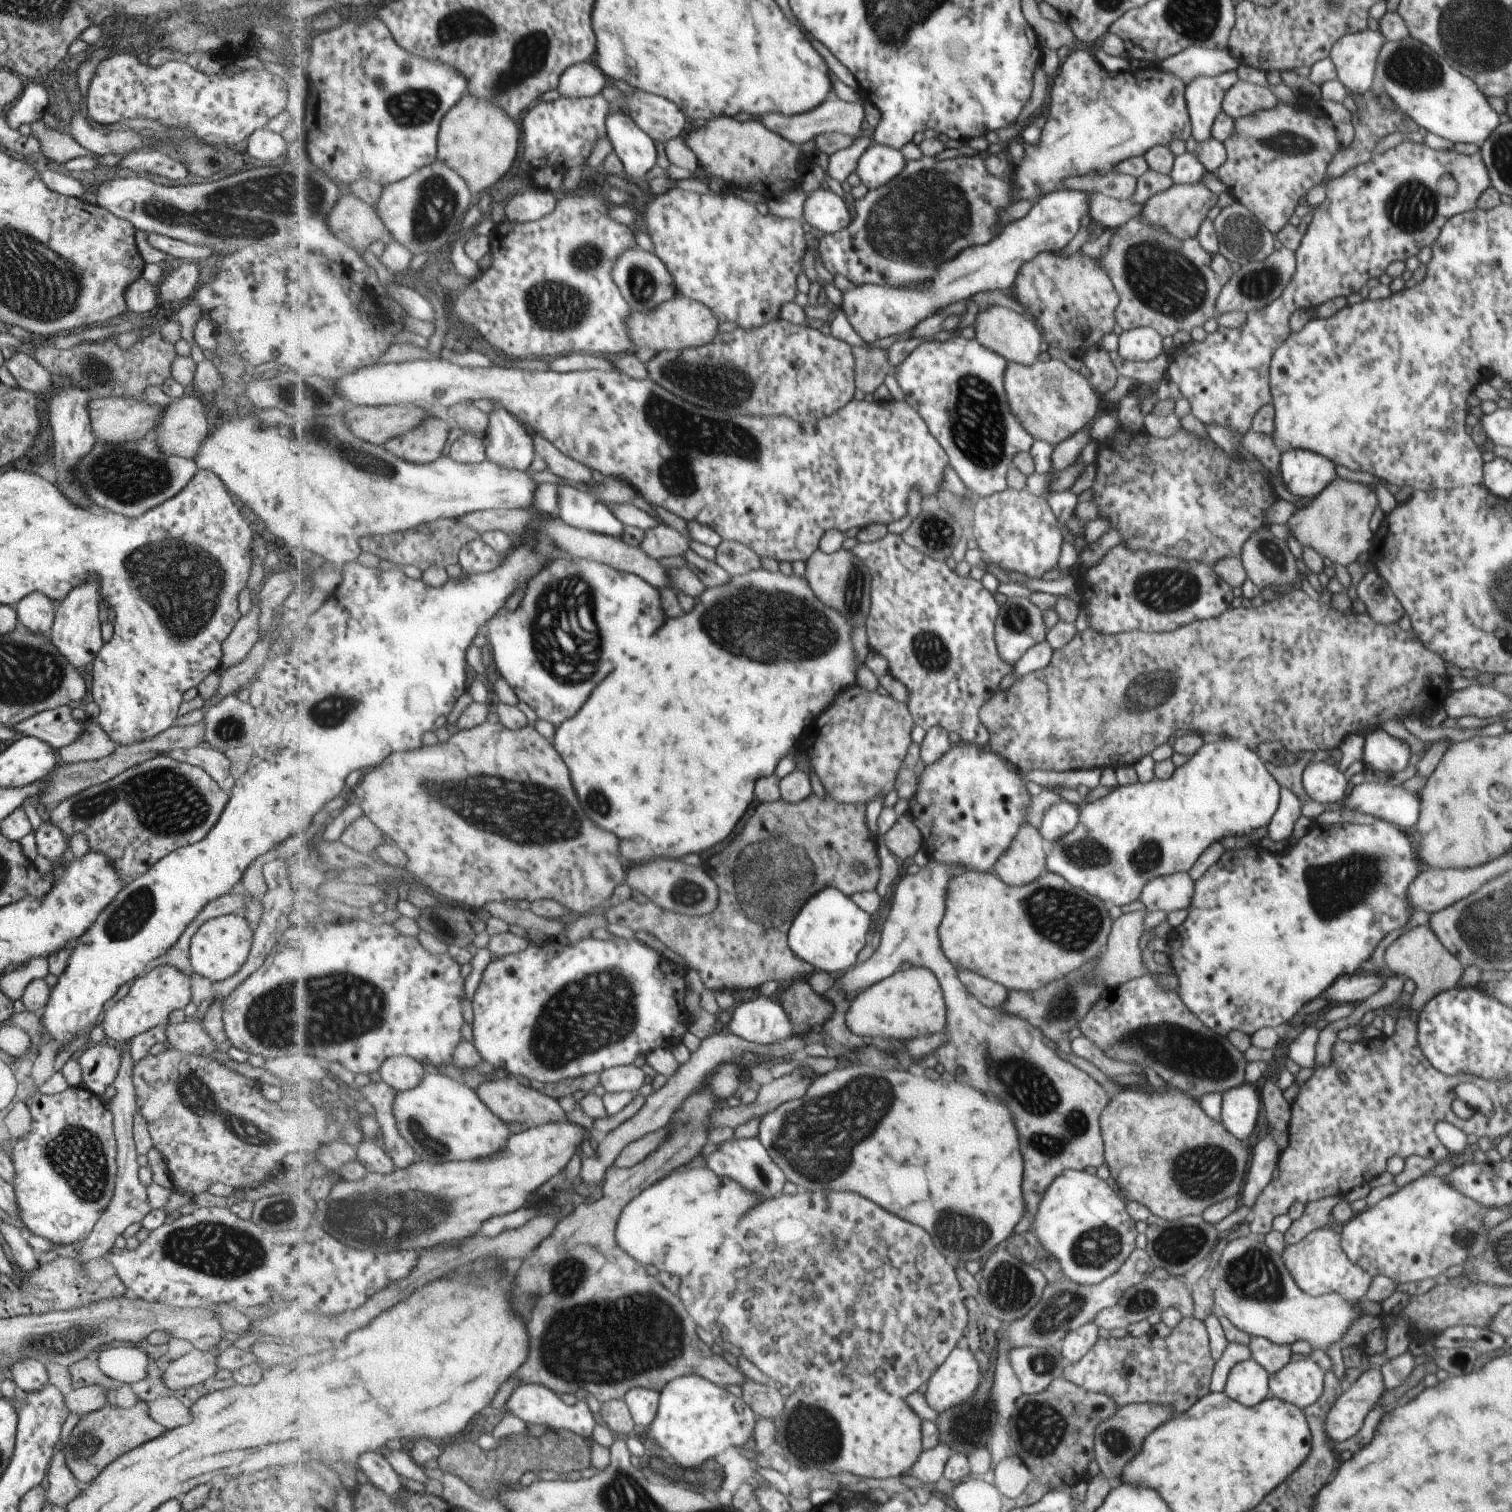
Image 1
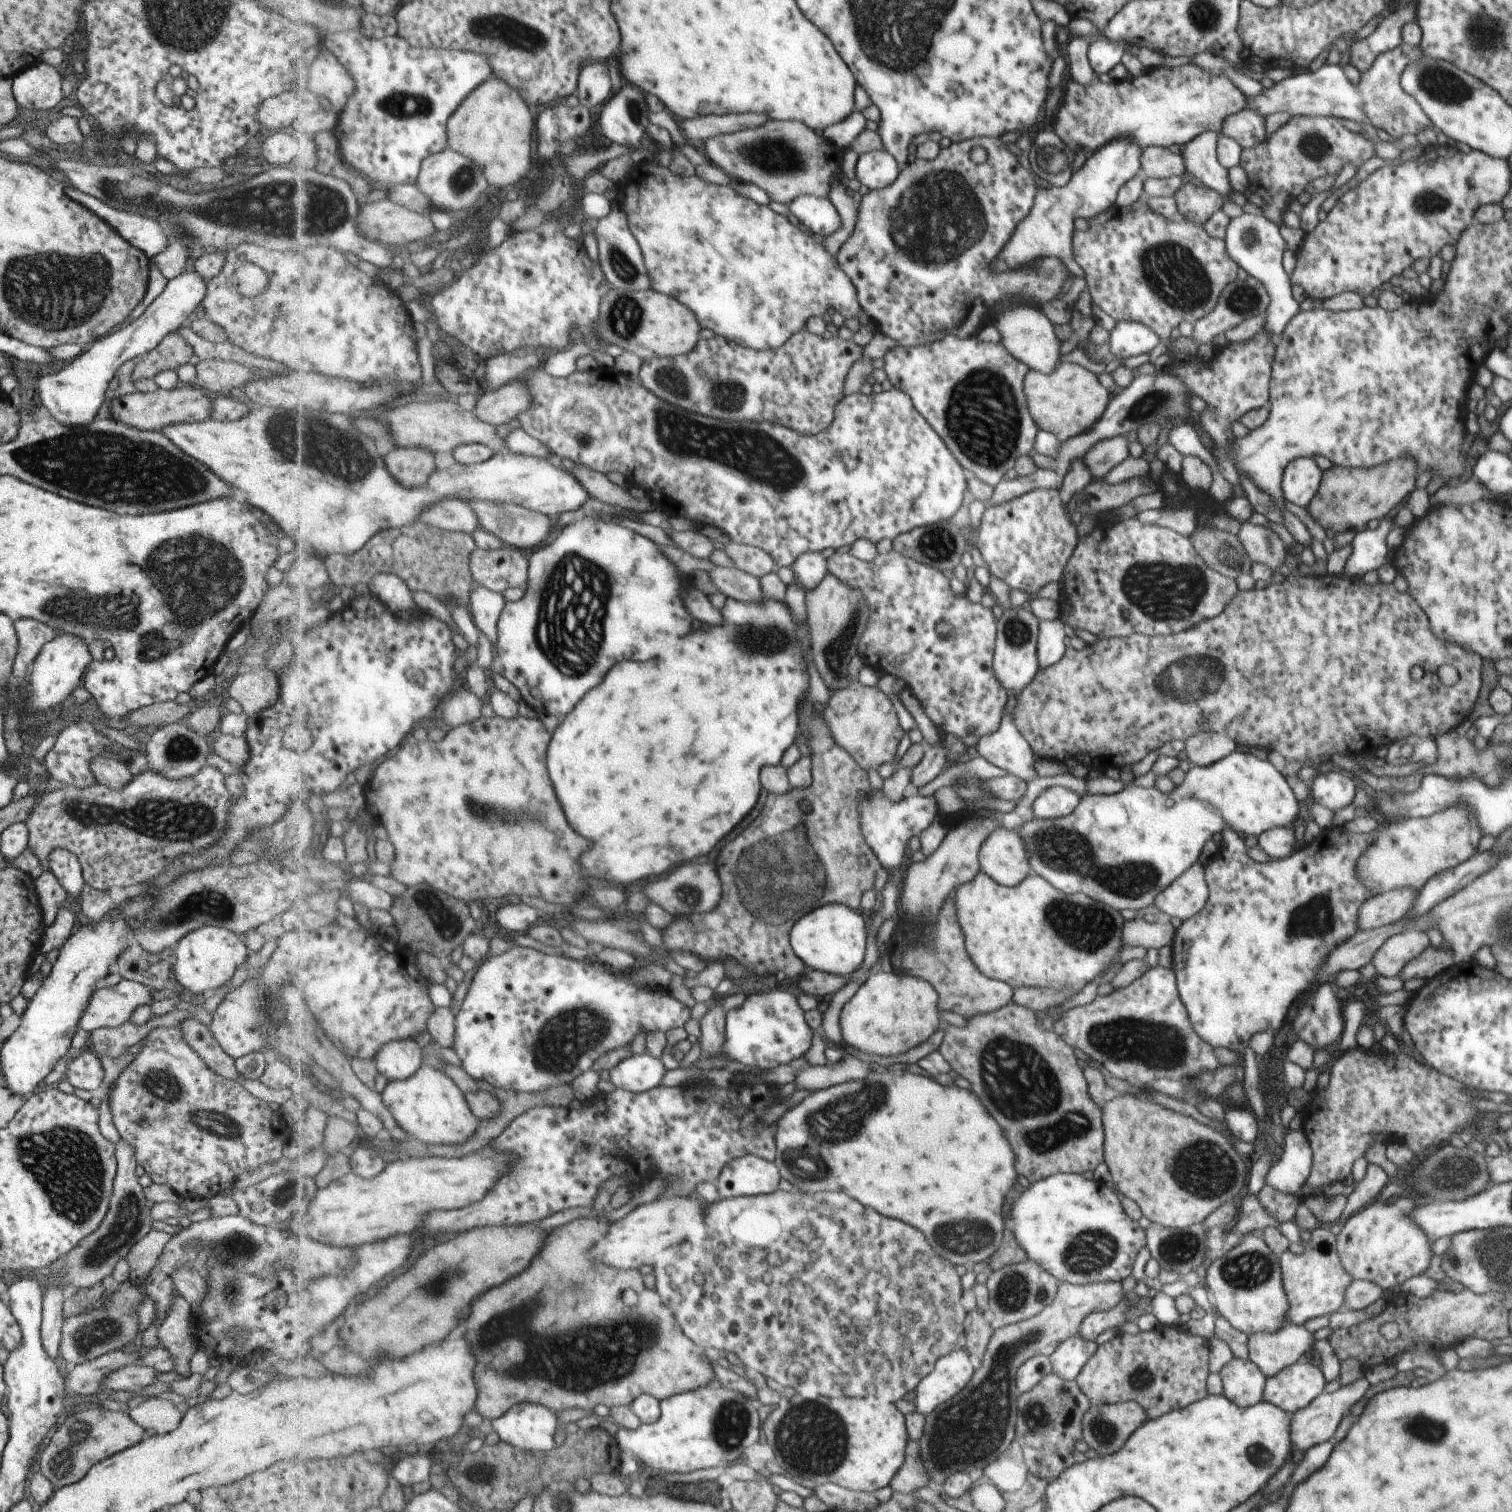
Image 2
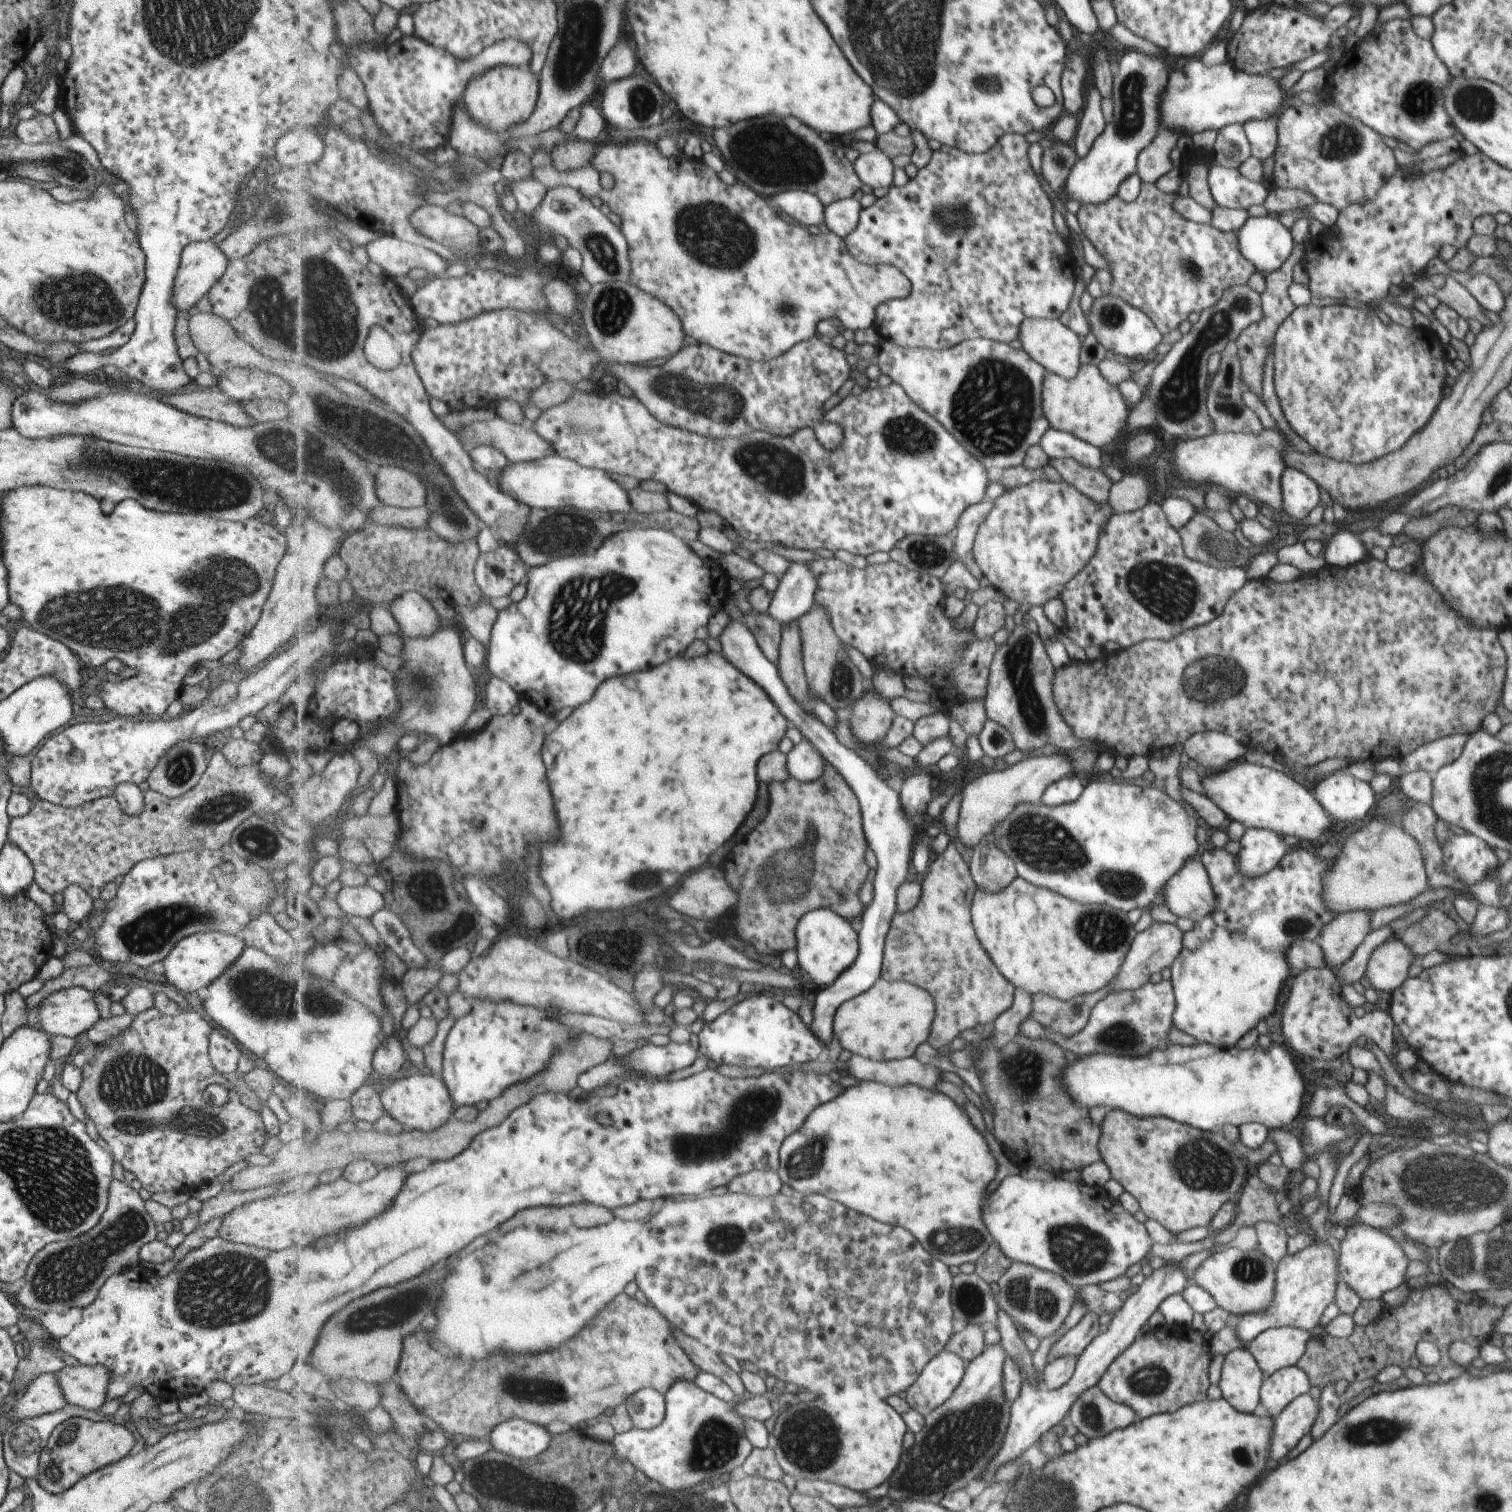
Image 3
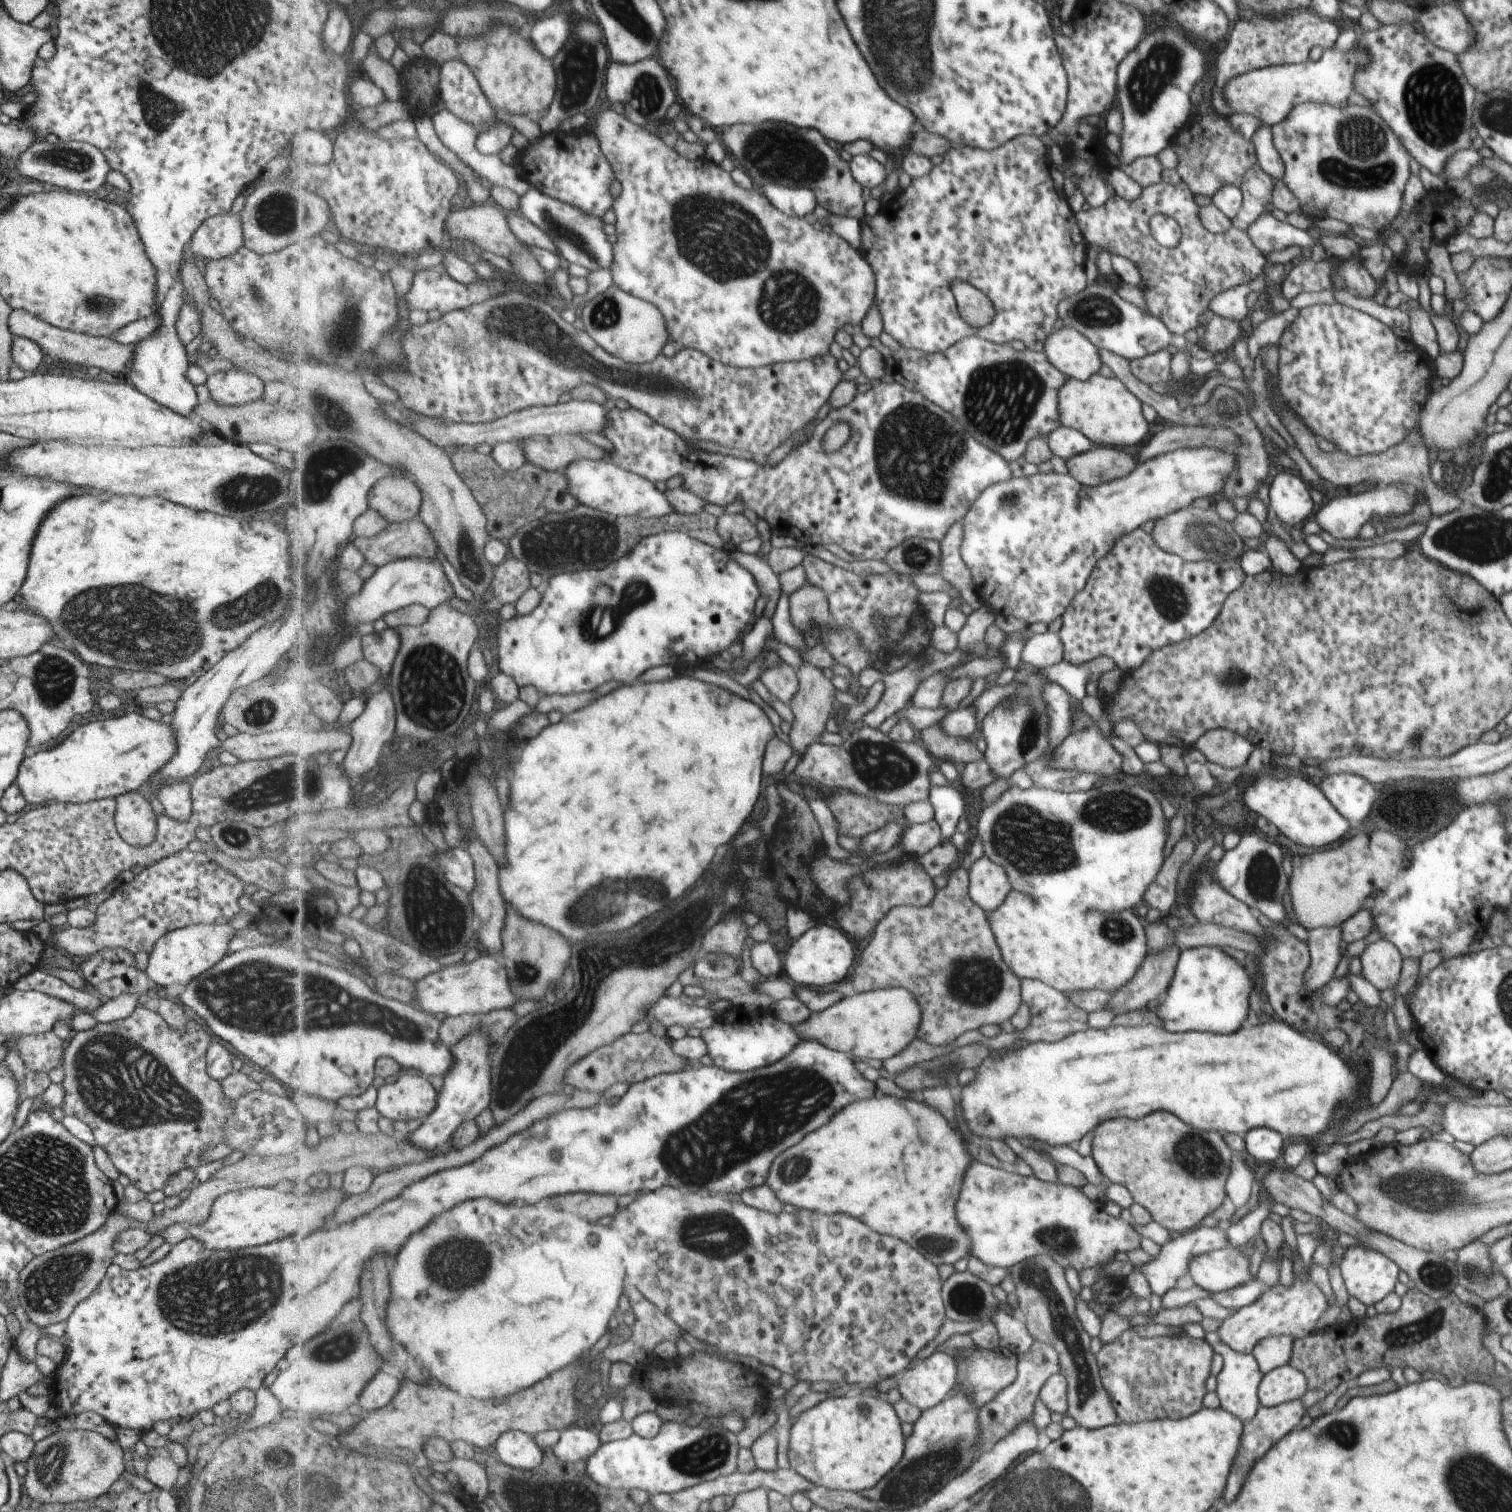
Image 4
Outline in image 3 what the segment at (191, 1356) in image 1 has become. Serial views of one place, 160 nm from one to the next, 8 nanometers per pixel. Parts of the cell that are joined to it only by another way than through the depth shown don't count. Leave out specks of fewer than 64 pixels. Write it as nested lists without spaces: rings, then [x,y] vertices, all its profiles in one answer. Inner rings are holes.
[[[103,1365],[61,1367],[55,1372],[67,1405],[97,1411],[106,1400],[112,1372]]]

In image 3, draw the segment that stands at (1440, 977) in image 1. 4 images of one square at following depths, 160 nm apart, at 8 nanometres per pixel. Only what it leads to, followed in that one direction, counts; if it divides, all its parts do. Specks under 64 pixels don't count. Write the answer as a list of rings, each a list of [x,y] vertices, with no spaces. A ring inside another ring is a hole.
[[[1399,937],[1393,938],[1390,941],[1383,941],[1373,949],[1364,974],[1378,996],[1383,996],[1380,993],[1391,994],[1409,976],[1409,966],[1413,963],[1417,963],[1417,957],[1414,957],[1409,947]]]

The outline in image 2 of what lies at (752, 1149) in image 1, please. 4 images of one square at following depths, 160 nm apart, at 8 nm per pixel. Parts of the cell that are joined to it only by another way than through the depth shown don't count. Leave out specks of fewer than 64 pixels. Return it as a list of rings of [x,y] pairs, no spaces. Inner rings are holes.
[[[747,1153],[734,1158],[719,1175],[717,1190],[720,1199],[766,1195],[779,1191],[781,1171],[775,1161]]]

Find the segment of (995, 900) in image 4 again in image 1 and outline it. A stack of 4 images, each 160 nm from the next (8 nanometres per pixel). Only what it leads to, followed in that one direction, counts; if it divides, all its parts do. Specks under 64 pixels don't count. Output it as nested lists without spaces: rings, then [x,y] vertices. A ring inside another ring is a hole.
[[[1027,823],[1014,842],[1007,846],[1007,850],[999,854],[990,873],[1006,886],[1022,886],[1032,882],[1037,876],[1046,873],[1045,848],[1046,843],[1037,830]]]

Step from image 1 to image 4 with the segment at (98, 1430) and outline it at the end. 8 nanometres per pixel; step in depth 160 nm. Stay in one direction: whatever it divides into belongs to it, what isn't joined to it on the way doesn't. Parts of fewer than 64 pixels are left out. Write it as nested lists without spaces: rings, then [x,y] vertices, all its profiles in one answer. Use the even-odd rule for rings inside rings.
[[[58,1430],[34,1443],[30,1457],[24,1462],[22,1490],[44,1506],[88,1505],[107,1493],[109,1486],[121,1477],[126,1458],[117,1443],[97,1432]]]

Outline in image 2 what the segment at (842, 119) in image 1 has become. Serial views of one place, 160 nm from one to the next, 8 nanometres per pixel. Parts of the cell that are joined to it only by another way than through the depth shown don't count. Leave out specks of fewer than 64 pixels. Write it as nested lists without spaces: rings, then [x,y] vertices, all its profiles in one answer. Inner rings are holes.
[[[769,114],[707,115],[696,119],[678,120],[678,125],[679,130],[682,129],[689,140],[700,140],[704,143],[717,135],[729,135],[743,129],[762,127],[772,120]]]

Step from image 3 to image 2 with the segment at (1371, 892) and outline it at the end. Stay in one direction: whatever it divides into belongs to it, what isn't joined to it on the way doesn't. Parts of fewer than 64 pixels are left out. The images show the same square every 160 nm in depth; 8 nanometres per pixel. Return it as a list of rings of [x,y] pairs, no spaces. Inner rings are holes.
[[[1447,805],[1428,817],[1384,821],[1378,837],[1358,860],[1360,881],[1372,890],[1372,896],[1401,887],[1419,889],[1432,876],[1449,870],[1477,850],[1482,832],[1469,807]]]

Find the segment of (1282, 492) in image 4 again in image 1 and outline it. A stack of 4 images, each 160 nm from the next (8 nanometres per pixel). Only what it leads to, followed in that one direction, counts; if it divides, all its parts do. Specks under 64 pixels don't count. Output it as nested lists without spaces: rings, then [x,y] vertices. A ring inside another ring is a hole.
[[[1287,450],[1280,454],[1278,477],[1287,492],[1302,500],[1322,493],[1334,481],[1335,466],[1311,450]]]

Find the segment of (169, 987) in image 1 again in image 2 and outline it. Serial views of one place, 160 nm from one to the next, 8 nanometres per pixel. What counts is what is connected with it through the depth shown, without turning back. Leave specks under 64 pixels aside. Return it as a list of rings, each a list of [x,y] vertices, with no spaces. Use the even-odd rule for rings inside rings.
[[[121,978],[113,986],[99,985],[89,999],[78,1022],[88,1033],[95,1029],[114,1029],[130,1021],[133,1011],[154,1001],[151,990],[137,981]]]

